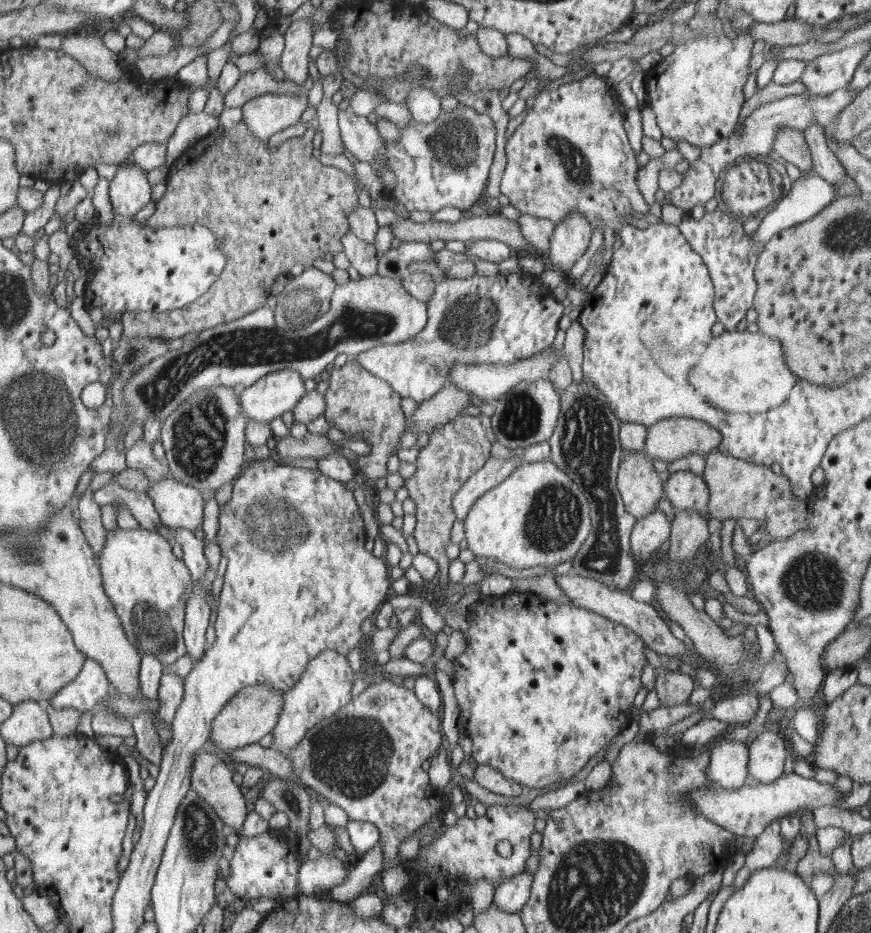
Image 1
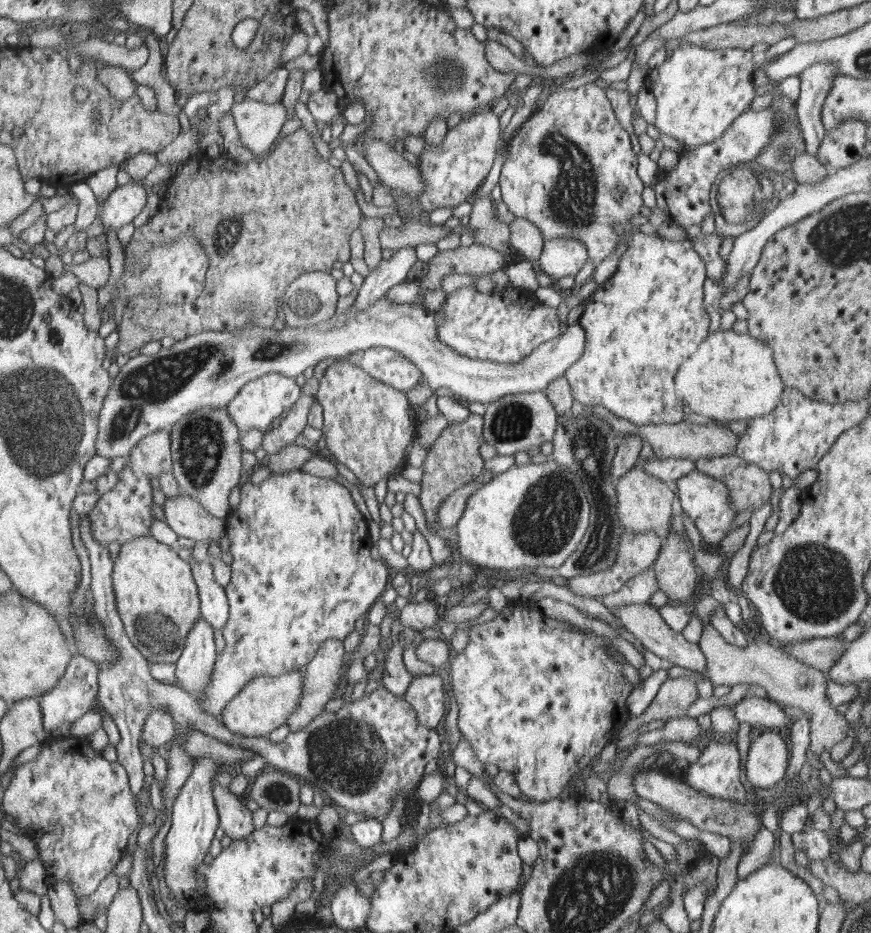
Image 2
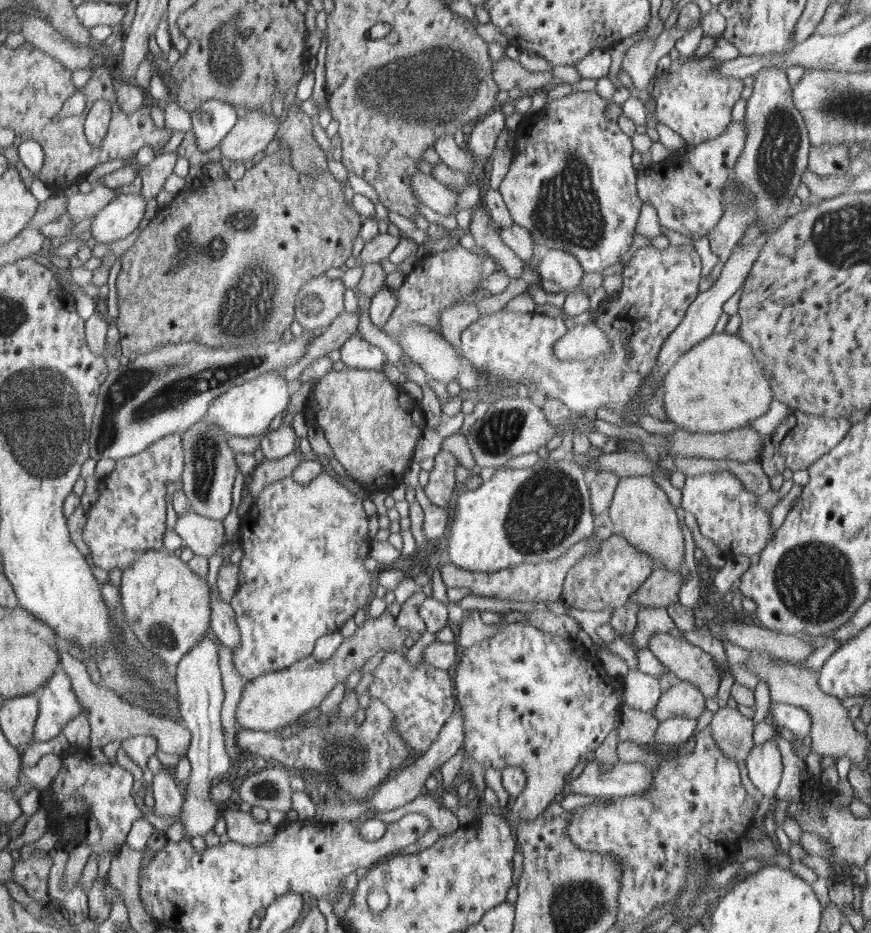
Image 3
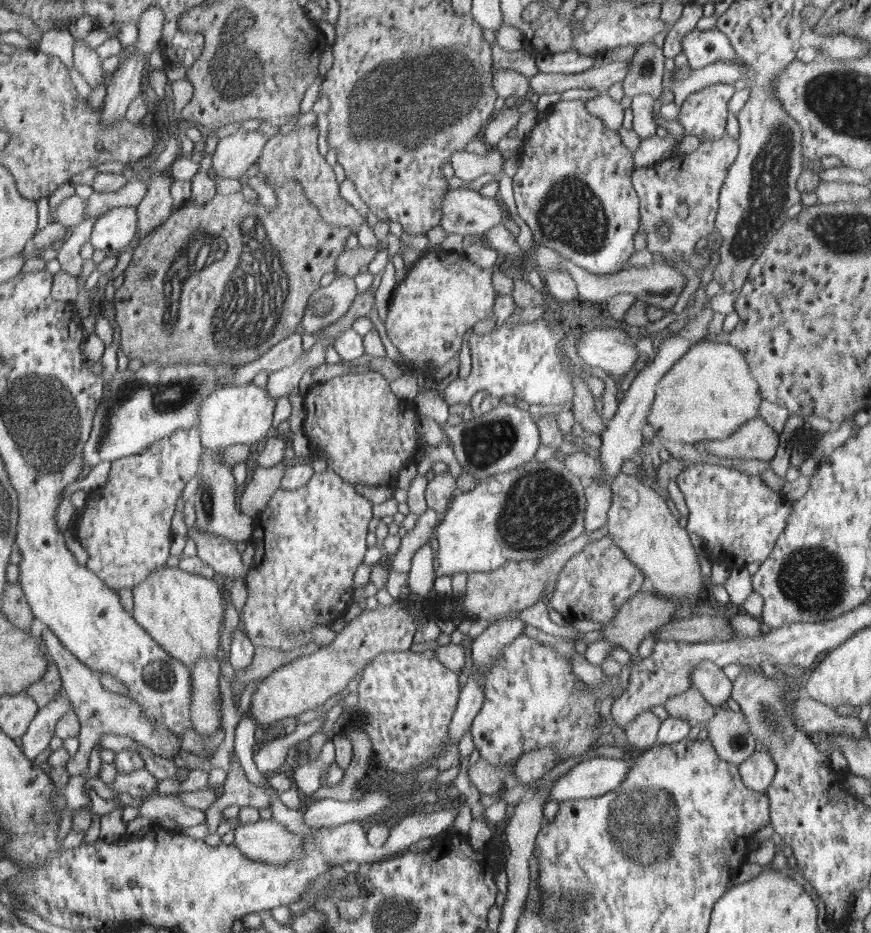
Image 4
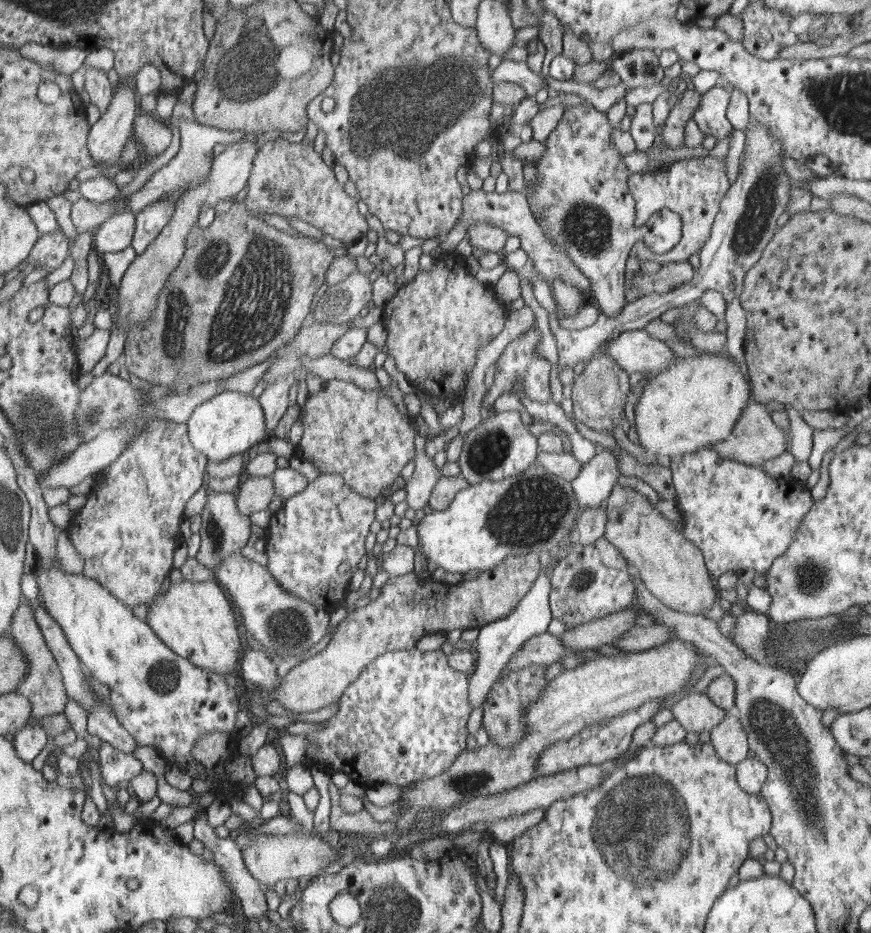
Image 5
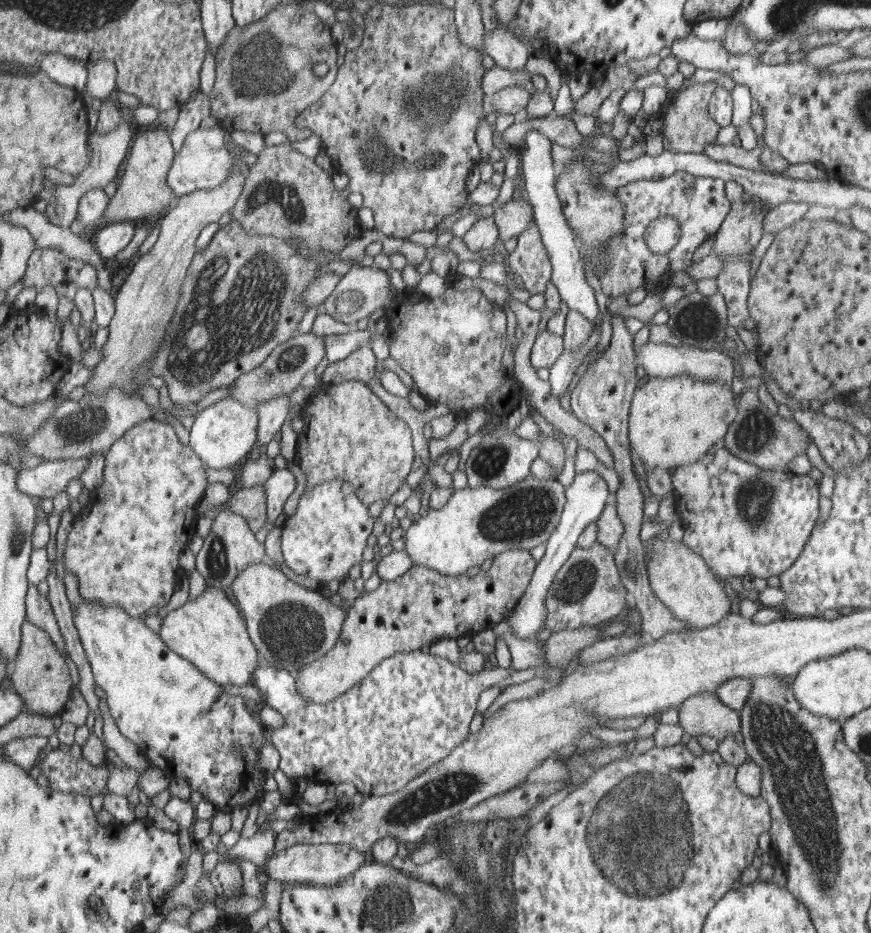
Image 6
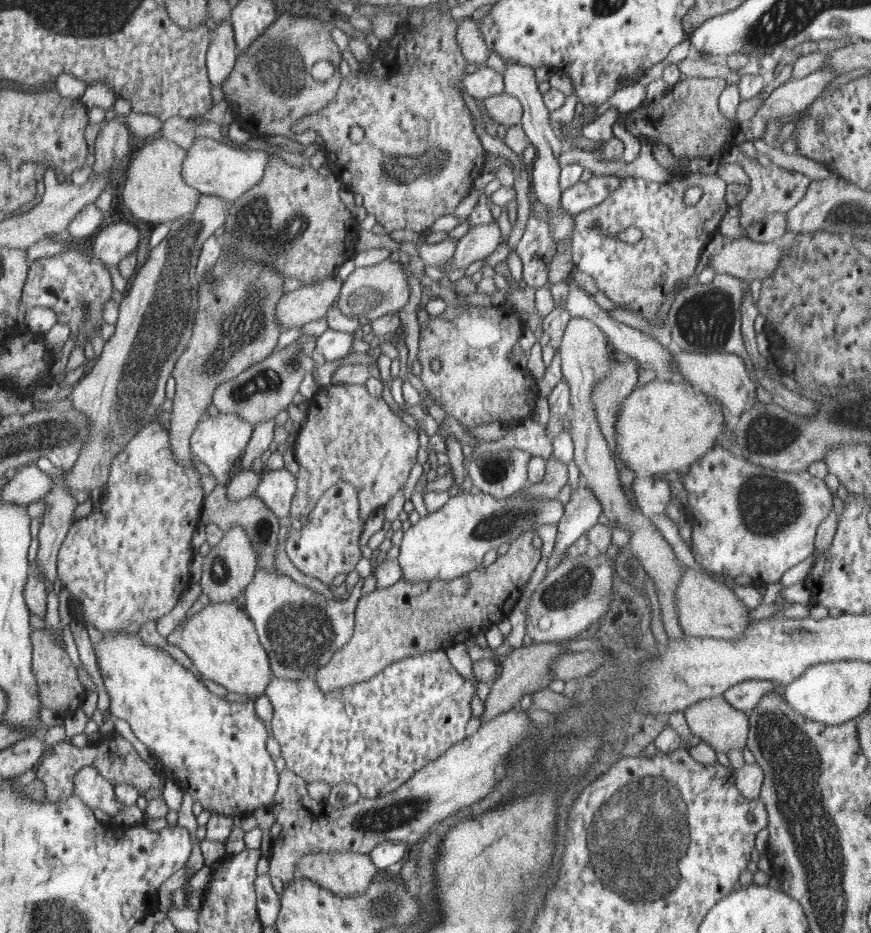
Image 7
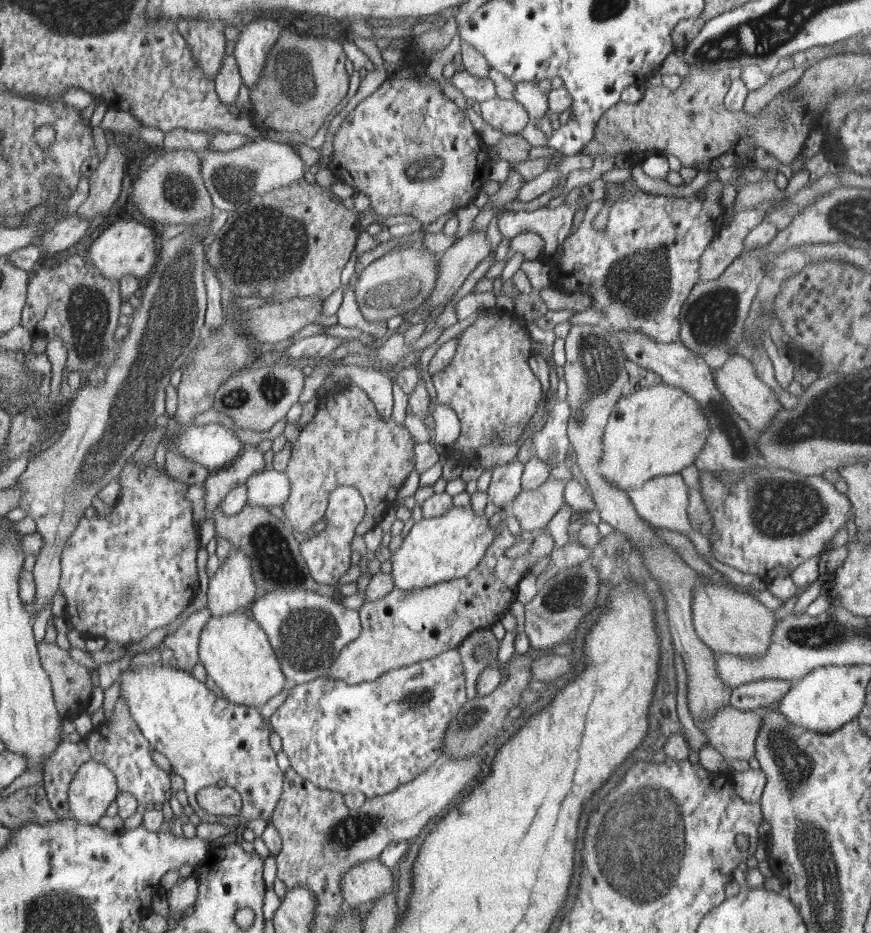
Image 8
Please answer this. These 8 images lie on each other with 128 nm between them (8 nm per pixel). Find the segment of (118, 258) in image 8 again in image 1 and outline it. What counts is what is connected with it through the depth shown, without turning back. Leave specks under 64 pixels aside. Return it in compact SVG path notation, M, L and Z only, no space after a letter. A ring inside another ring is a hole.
M127 161L118 167L109 186L109 199L115 214L134 216L150 202L150 184L143 168Z

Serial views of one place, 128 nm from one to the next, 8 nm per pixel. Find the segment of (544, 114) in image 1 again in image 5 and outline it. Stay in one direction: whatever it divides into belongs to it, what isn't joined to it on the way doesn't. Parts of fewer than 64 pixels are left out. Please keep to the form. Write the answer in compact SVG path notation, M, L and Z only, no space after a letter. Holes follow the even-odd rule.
M583 102L583 104L579 104L578 106L569 106L566 105L565 113L562 117L562 121L560 121L557 127L549 134L549 137L544 141L548 149L546 149L546 154L544 157L538 159L538 161L534 161L537 172L537 180L533 180L533 182L525 183L525 188L522 190L524 194L527 196L531 211L533 215L537 218L537 221L541 224L542 228L544 228L543 232L549 238L549 240L563 249L572 260L572 263L582 272L582 275L590 281L591 289L594 292L594 296L592 297L592 301L598 306L601 314L606 316L616 316L620 315L623 312L623 309L627 305L627 301L625 300L625 284L624 284L624 266L626 266L626 260L628 260L628 252L634 246L634 242L638 240L638 236L634 234L634 195L630 191L629 183L628 183L628 167L626 167L626 163L622 161L622 154L620 154L616 147L611 142L611 134L614 129L610 127L608 123L608 117L606 117L606 113L602 113L599 109L594 108L592 103Z

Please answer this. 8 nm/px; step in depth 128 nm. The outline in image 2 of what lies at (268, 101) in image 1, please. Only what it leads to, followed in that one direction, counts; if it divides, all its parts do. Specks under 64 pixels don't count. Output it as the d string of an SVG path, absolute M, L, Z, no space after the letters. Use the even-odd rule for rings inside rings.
M248 98L240 103L234 102L231 112L242 144L255 156L275 145L282 126L290 116L281 101L269 104Z

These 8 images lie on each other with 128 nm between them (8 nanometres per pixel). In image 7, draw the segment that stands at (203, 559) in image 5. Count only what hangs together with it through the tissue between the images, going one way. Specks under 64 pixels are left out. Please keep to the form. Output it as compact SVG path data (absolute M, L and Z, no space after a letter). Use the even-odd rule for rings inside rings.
M240 525L224 527L225 535L222 540L211 546L210 551L204 555L204 566L200 584L202 591L209 596L209 602L240 602L248 585L255 578L258 566L258 552L251 543L251 537L246 529Z

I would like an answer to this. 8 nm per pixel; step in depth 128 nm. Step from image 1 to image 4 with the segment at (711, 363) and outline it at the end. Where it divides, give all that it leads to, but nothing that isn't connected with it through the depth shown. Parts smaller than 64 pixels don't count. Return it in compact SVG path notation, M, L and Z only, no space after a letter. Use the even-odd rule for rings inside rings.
M721 337L716 341L694 344L673 365L656 385L654 400L648 411L647 424L654 429L656 439L667 438L693 445L700 441L727 440L747 420L754 419L759 414L763 397L759 382L752 374L751 365L739 348L723 342Z

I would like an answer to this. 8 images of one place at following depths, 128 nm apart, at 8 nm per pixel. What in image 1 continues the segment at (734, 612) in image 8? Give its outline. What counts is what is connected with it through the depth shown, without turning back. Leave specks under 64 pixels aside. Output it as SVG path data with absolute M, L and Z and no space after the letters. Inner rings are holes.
M644 449L622 457L617 472L617 489L626 511L634 519L654 513L658 500L664 496L664 483L652 466L652 458L647 456Z

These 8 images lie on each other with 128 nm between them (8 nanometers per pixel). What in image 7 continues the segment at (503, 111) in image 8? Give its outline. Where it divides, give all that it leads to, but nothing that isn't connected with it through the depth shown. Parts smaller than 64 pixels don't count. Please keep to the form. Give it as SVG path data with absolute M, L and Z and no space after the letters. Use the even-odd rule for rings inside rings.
M505 90L500 94L483 99L483 103L492 129L497 129L502 124L506 128L521 124L523 106L515 96L508 94Z

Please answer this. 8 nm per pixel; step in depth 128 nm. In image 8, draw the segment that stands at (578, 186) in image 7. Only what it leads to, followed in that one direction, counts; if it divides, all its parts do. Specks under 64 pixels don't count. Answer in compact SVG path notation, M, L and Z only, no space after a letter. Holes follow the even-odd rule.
M580 196L578 205L560 205L549 209L547 205L535 211L518 211L504 213L498 219L498 228L504 238L514 238L520 233L534 232L545 242L544 255L552 256L562 247L570 232L574 214L584 205Z

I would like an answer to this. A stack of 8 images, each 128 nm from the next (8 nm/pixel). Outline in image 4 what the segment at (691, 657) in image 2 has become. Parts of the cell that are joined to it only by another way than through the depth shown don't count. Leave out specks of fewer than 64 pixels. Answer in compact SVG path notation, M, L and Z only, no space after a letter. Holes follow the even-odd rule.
M703 660L693 666L690 675L692 686L713 706L724 704L731 697L734 682L731 682L719 665Z

